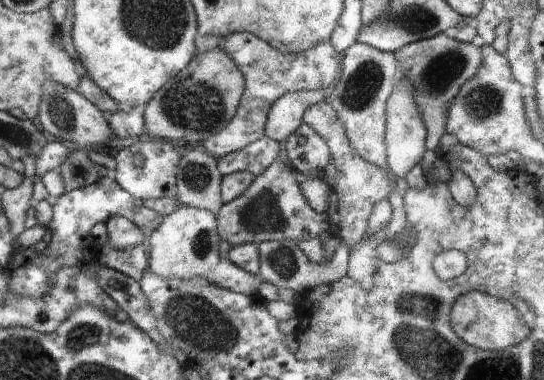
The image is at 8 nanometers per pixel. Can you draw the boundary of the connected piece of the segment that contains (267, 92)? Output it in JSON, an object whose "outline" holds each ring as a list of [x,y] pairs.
{"outline":[[[247,31],[231,33],[227,37],[206,36],[197,42],[197,54],[215,49],[237,58],[238,66],[243,65],[240,68],[243,70],[243,78],[247,78],[247,98],[243,98],[243,106],[238,106],[239,114],[235,113],[231,126],[226,126],[221,133],[212,134],[201,145],[209,154],[214,154],[215,158],[225,157],[258,141],[265,134],[269,112],[279,97],[285,93],[327,88],[333,84],[339,72],[339,64],[342,64],[331,42],[318,43],[305,53],[282,53],[258,35]]]}

